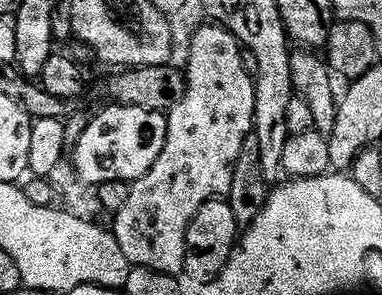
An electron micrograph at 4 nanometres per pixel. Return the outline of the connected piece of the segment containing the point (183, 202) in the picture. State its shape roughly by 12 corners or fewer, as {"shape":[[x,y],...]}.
{"shape":[[207,24],[166,144],[114,233],[129,267],[180,276],[192,221],[254,130],[239,40]]}

